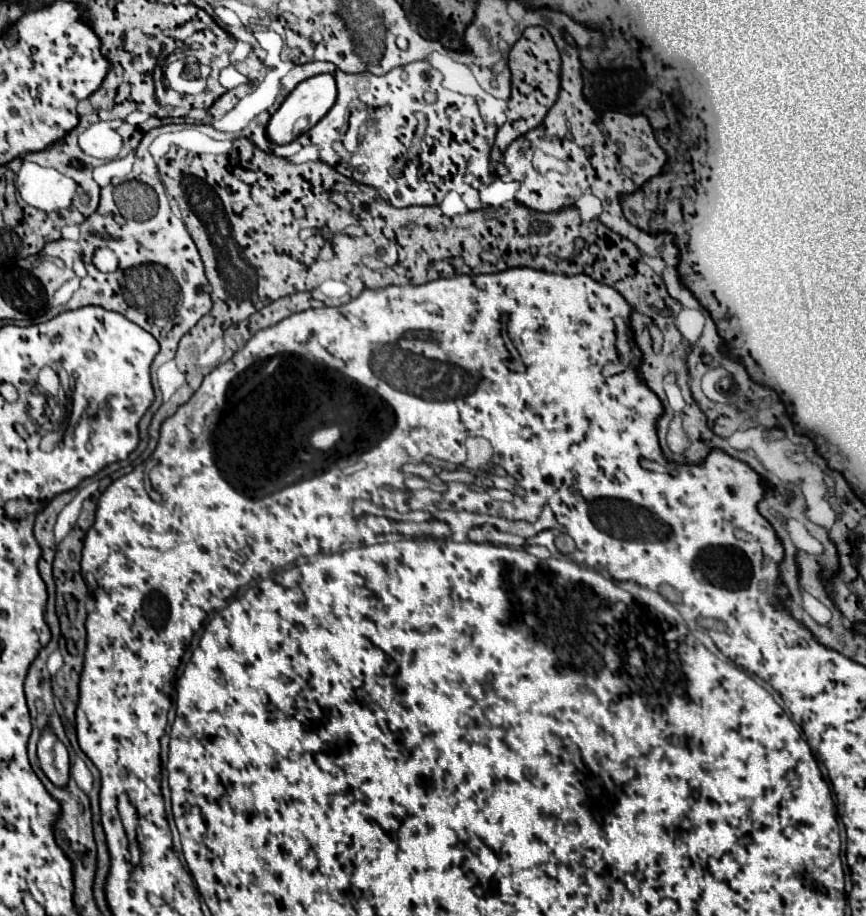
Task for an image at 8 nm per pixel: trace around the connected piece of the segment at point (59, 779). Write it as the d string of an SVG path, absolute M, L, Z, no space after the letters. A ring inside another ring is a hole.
M45 731L37 743L39 767L55 787L65 787L69 781L69 757L65 745L55 739L51 731Z

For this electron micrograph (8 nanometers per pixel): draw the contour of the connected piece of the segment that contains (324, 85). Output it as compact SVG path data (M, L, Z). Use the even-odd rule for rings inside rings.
M317 75L317 77L311 77L311 79L303 81L303 83L299 83L287 95L287 99L281 103L281 107L271 115L271 119L269 119L267 127L265 127L267 139L271 143L275 143L275 145L291 143L293 139L303 135L303 131L309 131L333 107L335 95L337 95L335 77L331 77L331 75Z

